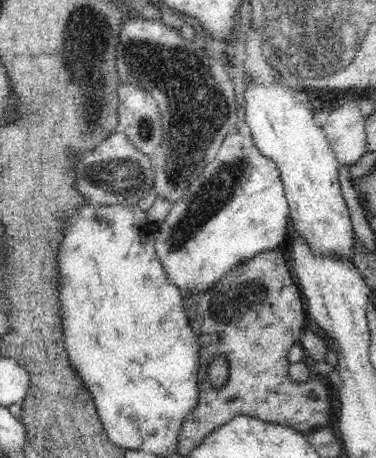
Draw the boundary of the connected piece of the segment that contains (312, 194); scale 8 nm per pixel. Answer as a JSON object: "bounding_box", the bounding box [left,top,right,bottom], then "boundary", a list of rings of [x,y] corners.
{"bounding_box":[244,77,355,260],"boundary":[[[248,77],[249,84],[247,84],[247,90],[245,92],[245,124],[244,130],[248,132],[255,142],[259,153],[265,155],[267,158],[273,159],[275,163],[277,163],[277,167],[279,167],[279,175],[281,175],[281,182],[283,183],[284,193],[286,194],[287,203],[290,209],[291,216],[291,224],[293,224],[293,228],[295,233],[298,234],[300,238],[304,242],[306,242],[306,246],[310,248],[310,252],[312,254],[316,254],[319,257],[327,257],[331,256],[332,258],[342,258],[342,260],[351,260],[355,258],[355,232],[353,231],[353,222],[351,221],[351,212],[349,212],[347,208],[347,204],[345,203],[345,198],[343,197],[343,192],[341,191],[341,184],[339,183],[339,163],[335,158],[335,153],[331,150],[331,146],[325,132],[322,130],[322,127],[317,126],[315,124],[315,118],[313,117],[314,111],[312,107],[309,105],[308,100],[305,96],[299,93],[299,90],[290,92],[286,87],[280,85],[271,85],[270,87],[264,87],[258,85],[255,82],[250,80]]]}

